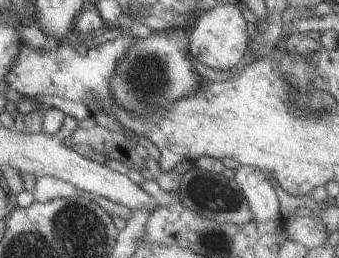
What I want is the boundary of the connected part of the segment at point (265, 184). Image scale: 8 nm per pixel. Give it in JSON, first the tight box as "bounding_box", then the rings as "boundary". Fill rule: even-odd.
{"bounding_box":[234,165,280,223],"boundary":[[[242,165],[236,170],[234,180],[247,203],[250,221],[262,223],[280,214],[278,194],[258,168]]]}

